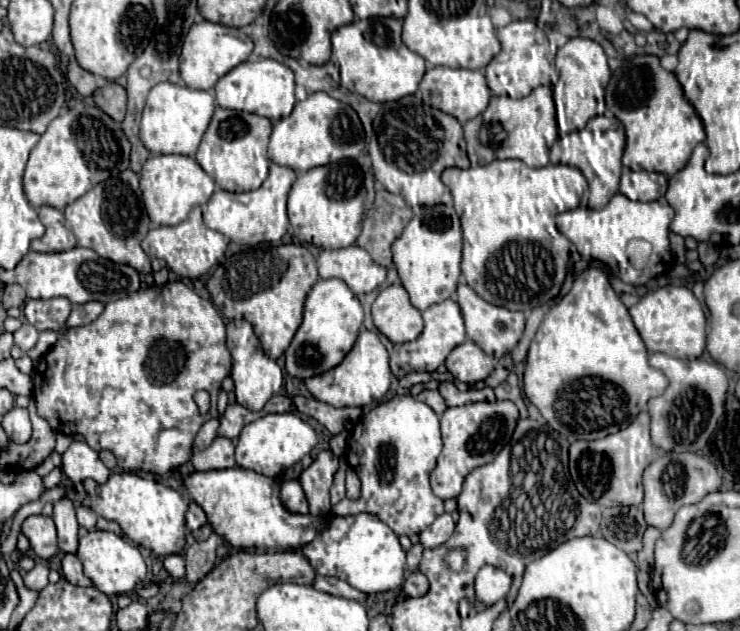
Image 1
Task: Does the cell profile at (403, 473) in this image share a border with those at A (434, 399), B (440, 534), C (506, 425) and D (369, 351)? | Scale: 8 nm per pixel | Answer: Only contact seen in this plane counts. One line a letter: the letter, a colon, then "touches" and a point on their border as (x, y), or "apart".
A: touches (428, 406)
B: touches (431, 522)
C: touches (436, 463)
D: touches (378, 403)

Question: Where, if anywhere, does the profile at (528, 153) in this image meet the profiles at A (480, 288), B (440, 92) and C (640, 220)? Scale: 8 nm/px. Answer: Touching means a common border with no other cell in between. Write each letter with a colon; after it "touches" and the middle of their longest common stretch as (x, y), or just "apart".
A: touches (502, 159)
B: touches (475, 116)
C: apart

